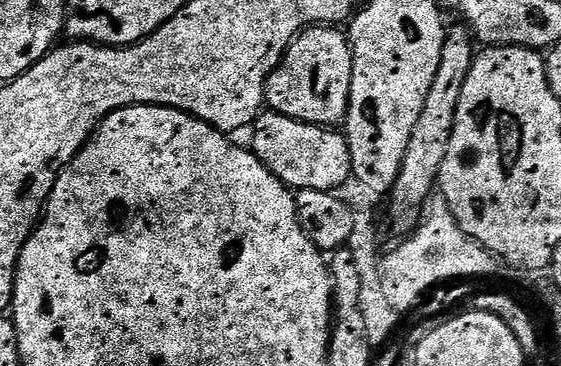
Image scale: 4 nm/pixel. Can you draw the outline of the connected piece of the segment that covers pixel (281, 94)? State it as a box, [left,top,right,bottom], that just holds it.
[265,26,353,126]

